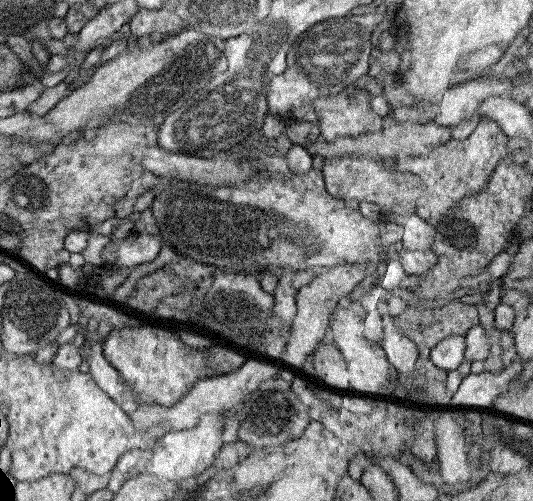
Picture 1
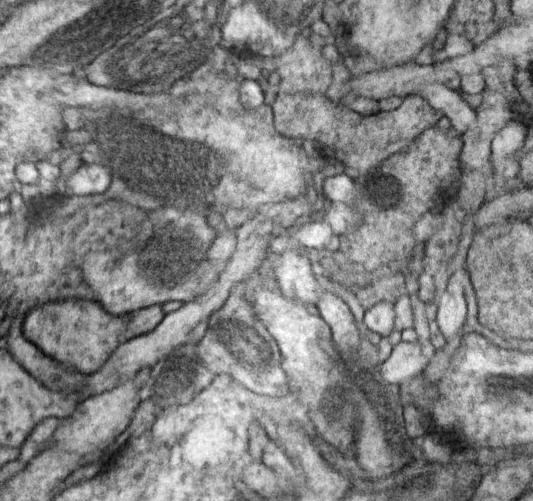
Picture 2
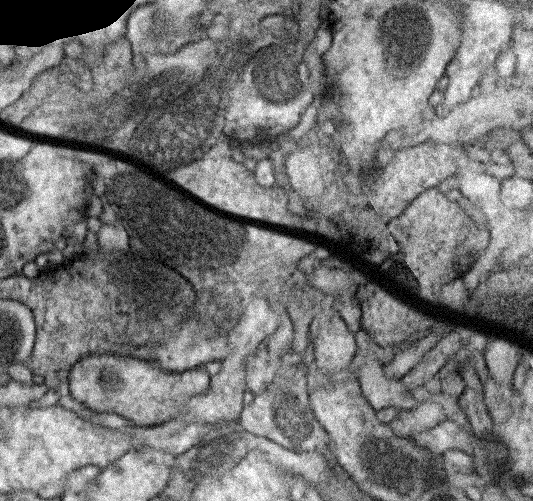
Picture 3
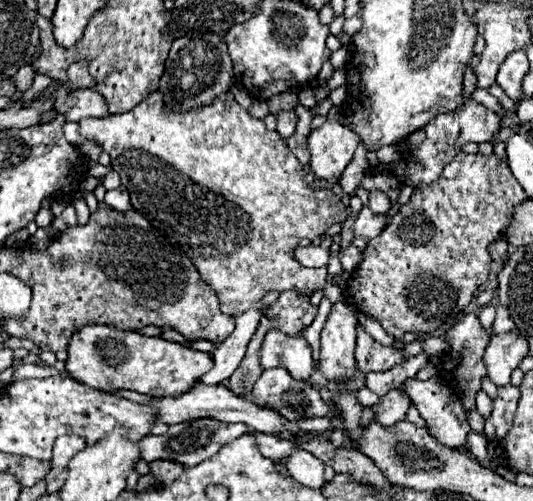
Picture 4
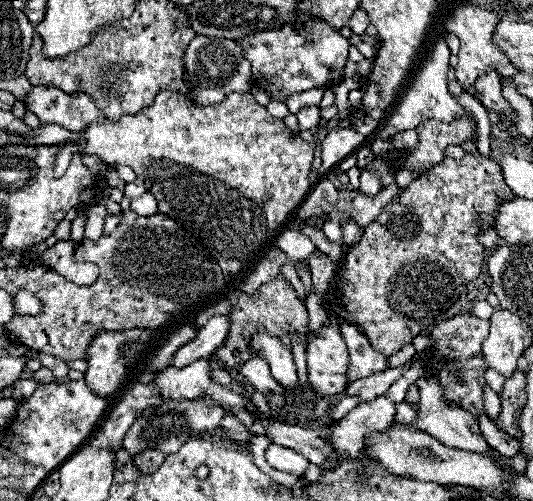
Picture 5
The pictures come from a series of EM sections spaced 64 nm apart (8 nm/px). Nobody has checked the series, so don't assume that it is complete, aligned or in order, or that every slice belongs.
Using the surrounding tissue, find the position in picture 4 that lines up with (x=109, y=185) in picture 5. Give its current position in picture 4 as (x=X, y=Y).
(x=88, y=172)

